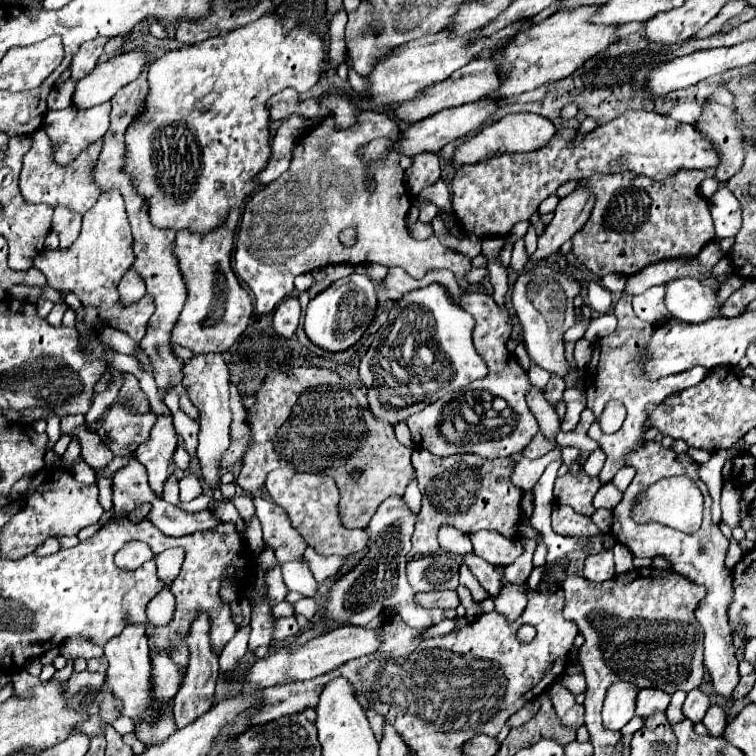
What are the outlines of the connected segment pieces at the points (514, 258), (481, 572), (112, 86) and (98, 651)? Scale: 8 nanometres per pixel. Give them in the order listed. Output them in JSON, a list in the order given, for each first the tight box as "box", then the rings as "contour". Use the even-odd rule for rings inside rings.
[{"box":[509,239,529,273],"contour":[[[519,239],[519,241],[515,243],[515,247],[513,247],[513,255],[511,255],[511,265],[509,265],[509,267],[519,273],[519,271],[525,269],[527,259],[529,259],[529,255],[527,255],[527,251],[525,251],[525,247],[523,247],[523,239]]]},{"box":[463,553,503,597],"contour":[[[473,553],[471,555],[465,555],[463,557],[463,563],[471,569],[471,573],[479,579],[479,583],[483,585],[483,589],[491,597],[497,597],[499,595],[499,591],[503,587],[503,577],[501,577],[501,573],[493,565],[485,563],[485,559],[481,559],[481,557],[473,555]]]},{"box":[71,51,145,109],"contour":[[[129,51],[107,63],[99,63],[89,75],[77,81],[71,105],[75,109],[89,109],[109,101],[121,87],[139,77],[145,61],[145,51]]]},{"box":[61,635,103,659],"contour":[[[73,635],[73,639],[67,639],[61,645],[61,655],[65,659],[77,659],[77,657],[93,659],[93,657],[101,657],[103,655],[103,647],[93,645],[91,639],[81,639],[81,635]]]}]

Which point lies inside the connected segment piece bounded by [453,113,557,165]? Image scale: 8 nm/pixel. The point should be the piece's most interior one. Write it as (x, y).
(523, 132)

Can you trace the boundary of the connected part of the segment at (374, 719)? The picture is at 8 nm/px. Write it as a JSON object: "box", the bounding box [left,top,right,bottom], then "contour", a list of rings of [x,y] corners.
{"box":[367,709,383,741],"contour":[[[369,709],[367,711],[367,719],[369,719],[371,729],[375,731],[375,737],[381,741],[381,735],[383,735],[383,719],[381,719],[381,715],[377,715],[373,709]]]}

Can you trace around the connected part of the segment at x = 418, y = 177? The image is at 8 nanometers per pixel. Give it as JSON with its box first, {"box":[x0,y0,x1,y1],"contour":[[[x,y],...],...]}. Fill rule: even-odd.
{"box":[407,153,441,197],"contour":[[[423,153],[413,157],[411,169],[407,169],[407,187],[409,193],[415,197],[421,189],[437,183],[441,179],[439,157],[435,153]]]}

